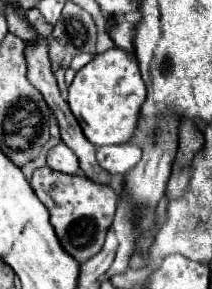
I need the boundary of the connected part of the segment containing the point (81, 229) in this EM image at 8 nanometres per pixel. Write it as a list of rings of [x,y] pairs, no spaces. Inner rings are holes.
[[[51,167],[35,169],[31,177],[31,187],[39,201],[47,205],[57,239],[73,259],[83,263],[103,249],[105,235],[113,223],[117,209],[117,191],[113,187],[97,185],[83,175],[65,175],[53,171]]]

